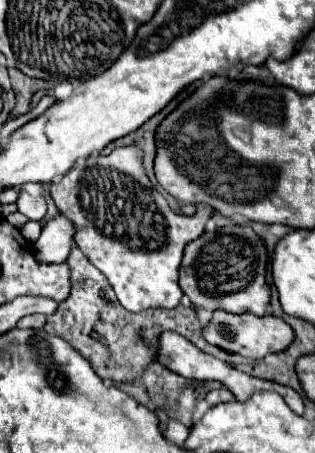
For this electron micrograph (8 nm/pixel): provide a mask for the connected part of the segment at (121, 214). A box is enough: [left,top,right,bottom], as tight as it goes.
[50,145,214,313]

